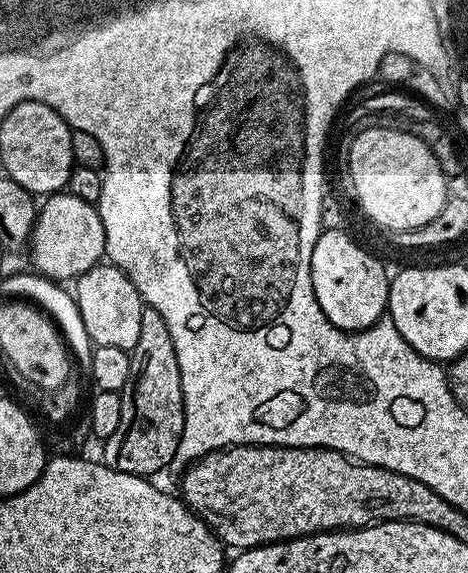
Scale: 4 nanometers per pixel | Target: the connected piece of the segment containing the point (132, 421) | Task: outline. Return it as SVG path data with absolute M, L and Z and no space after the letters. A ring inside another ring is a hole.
M148 307L141 310L139 343L135 343L129 353L129 381L120 390L120 395L123 415L119 418L115 435L104 442L104 464L120 473L152 478L152 473L173 465L185 422L179 363L171 335L167 331L167 323L163 323L159 311Z

